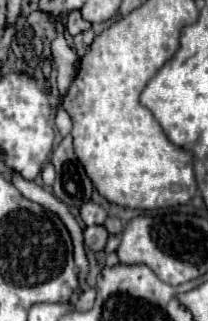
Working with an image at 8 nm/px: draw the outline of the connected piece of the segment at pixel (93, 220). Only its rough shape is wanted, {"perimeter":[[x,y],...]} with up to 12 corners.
{"perimeter":[[94,201],[80,207],[82,221],[104,225],[106,211]]}

